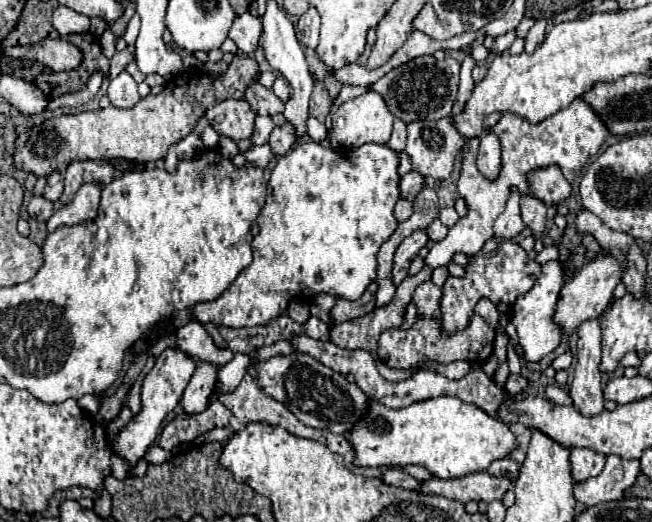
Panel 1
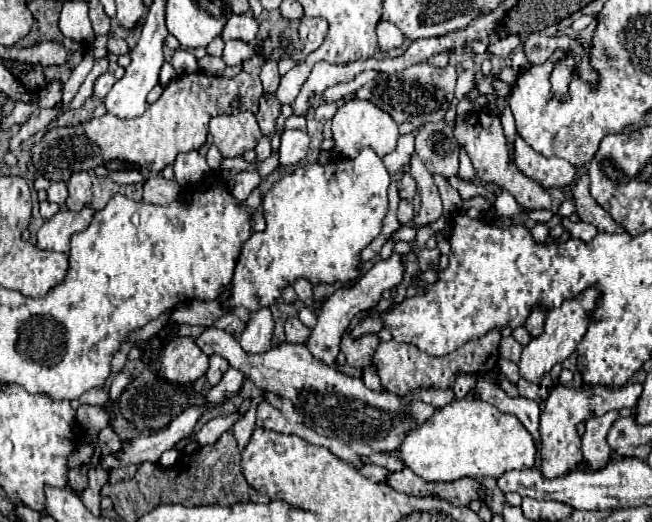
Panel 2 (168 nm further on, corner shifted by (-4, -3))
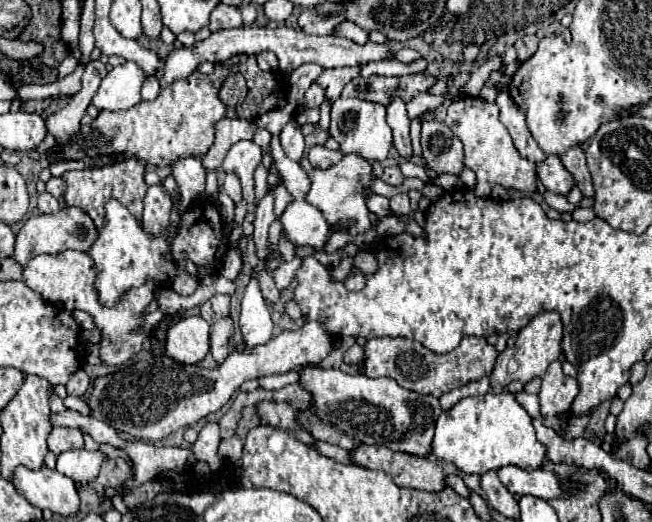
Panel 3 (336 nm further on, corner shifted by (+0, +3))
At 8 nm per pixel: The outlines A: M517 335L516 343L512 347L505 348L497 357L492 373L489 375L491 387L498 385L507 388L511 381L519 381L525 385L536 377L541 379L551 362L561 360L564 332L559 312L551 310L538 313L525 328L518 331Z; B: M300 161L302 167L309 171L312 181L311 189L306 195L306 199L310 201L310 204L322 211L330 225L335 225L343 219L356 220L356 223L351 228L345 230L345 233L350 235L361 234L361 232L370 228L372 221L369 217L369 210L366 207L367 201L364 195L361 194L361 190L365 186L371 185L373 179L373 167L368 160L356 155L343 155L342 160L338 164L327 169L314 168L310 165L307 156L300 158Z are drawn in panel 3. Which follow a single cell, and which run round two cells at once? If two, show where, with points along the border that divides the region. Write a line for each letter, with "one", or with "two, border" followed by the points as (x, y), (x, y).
A: one
B: one

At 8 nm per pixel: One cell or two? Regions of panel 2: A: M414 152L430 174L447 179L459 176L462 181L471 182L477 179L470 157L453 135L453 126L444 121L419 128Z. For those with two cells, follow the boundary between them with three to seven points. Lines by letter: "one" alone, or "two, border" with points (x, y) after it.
A: two, border (461, 147), (458, 153), (457, 175)

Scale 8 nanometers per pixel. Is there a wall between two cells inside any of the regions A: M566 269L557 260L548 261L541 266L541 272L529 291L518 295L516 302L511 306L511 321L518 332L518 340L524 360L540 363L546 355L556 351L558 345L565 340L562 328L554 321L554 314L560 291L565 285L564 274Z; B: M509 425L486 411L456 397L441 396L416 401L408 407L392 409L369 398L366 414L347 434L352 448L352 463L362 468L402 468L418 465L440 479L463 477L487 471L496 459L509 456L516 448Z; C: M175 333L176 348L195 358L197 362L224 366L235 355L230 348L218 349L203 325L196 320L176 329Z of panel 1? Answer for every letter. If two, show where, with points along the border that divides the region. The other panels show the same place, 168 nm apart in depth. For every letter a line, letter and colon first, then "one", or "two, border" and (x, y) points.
A: one
B: one
C: one

